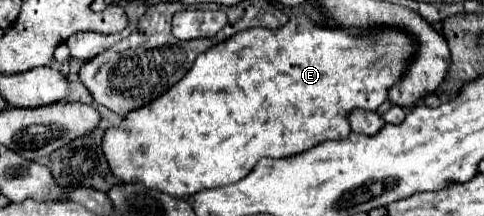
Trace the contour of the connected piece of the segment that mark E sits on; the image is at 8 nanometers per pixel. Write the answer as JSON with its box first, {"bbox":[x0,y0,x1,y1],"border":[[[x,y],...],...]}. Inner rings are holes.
{"bbox":[102,16,416,200],"border":[[[296,16],[290,18],[288,24],[284,24],[278,30],[270,30],[270,28],[252,28],[252,30],[242,30],[240,34],[234,34],[232,38],[220,42],[220,46],[212,46],[210,50],[206,50],[204,54],[200,54],[200,58],[196,58],[192,70],[176,84],[172,86],[172,90],[168,90],[168,94],[162,94],[160,98],[156,98],[156,102],[150,102],[148,106],[142,106],[140,110],[132,110],[132,114],[124,116],[122,122],[118,126],[112,126],[104,132],[102,136],[102,150],[104,150],[104,158],[108,162],[110,172],[124,184],[130,182],[140,182],[144,186],[150,186],[152,190],[160,190],[162,194],[168,194],[172,198],[180,198],[180,200],[188,200],[190,196],[194,196],[200,190],[206,188],[218,188],[218,186],[226,186],[226,184],[234,184],[238,180],[242,180],[256,164],[260,158],[288,158],[294,156],[298,152],[310,150],[312,146],[324,142],[324,140],[340,140],[346,138],[350,134],[350,124],[348,124],[348,114],[354,108],[362,108],[362,110],[376,110],[382,102],[386,102],[388,98],[388,88],[398,82],[402,78],[402,74],[406,72],[412,56],[416,52],[416,44],[414,40],[396,30],[396,28],[386,28],[382,32],[378,32],[376,36],[350,36],[344,30],[332,30],[332,28],[320,28],[314,26],[308,18],[304,16]]]}

